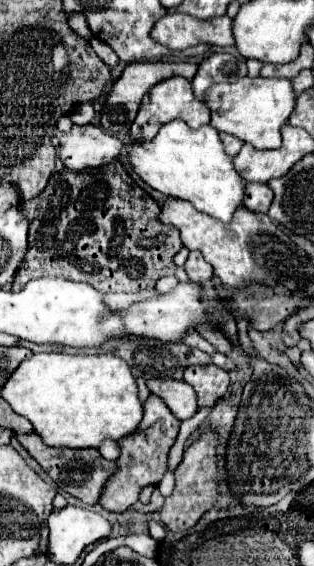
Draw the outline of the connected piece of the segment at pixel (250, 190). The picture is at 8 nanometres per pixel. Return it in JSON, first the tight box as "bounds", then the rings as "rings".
{"bounds":[244,184,274,212],"rings":[[[248,184],[246,186],[244,204],[252,212],[268,212],[272,198],[274,198],[274,194],[268,184]]]}

